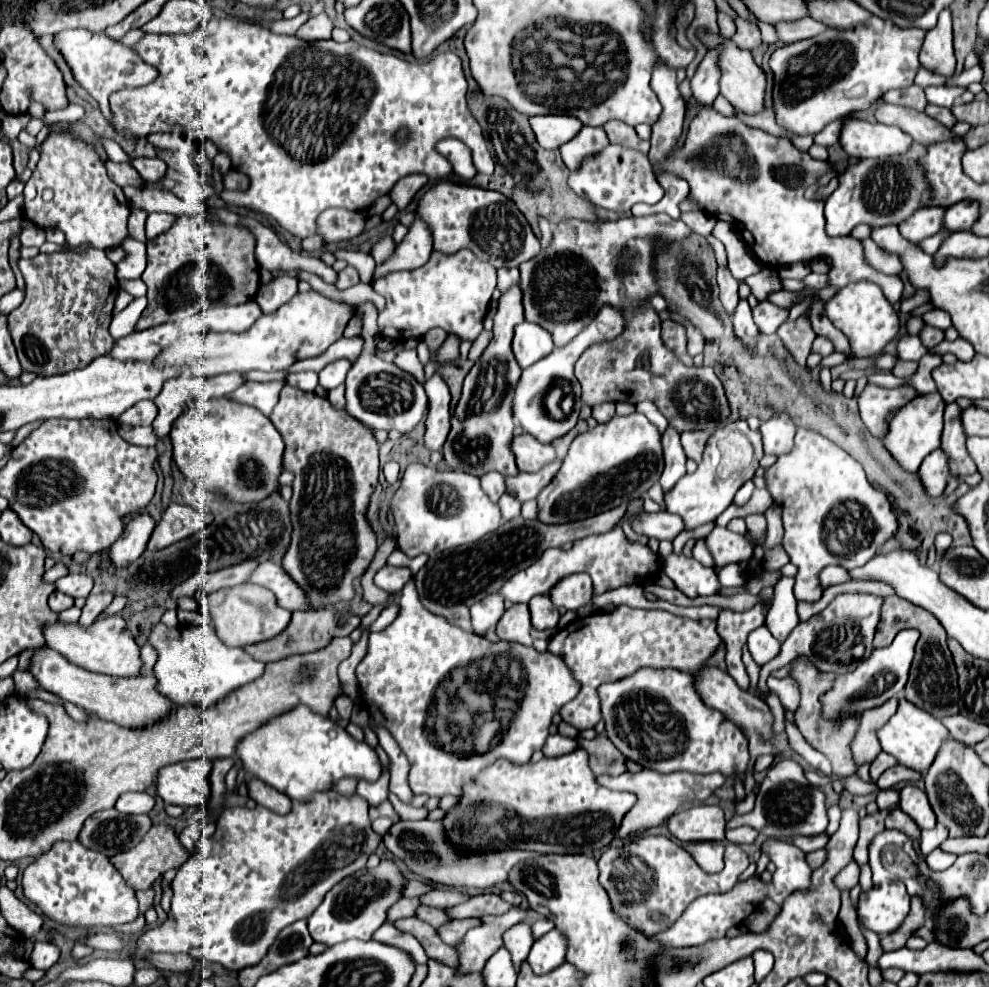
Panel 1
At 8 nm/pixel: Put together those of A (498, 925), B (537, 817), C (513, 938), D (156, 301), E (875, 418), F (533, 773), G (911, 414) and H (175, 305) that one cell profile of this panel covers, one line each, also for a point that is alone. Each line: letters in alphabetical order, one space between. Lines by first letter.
A
B F
C
D H
E
G

